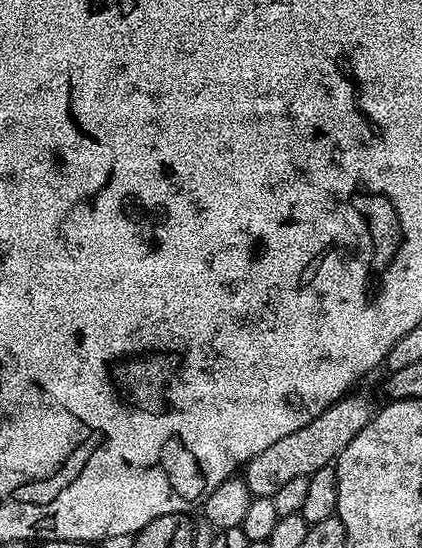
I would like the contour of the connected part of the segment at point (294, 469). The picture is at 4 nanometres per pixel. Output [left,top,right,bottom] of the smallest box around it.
[242,394,374,497]

